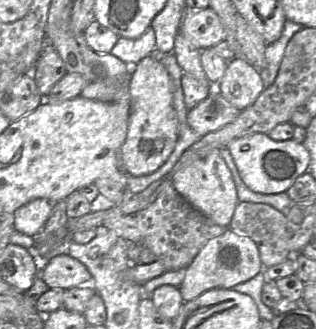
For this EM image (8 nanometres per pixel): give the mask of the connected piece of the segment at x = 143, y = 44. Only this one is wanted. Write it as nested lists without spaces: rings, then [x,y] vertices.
[[[149,26],[139,38],[119,37],[110,53],[128,66],[135,66],[146,56],[155,54],[155,45],[155,33],[153,28]]]

